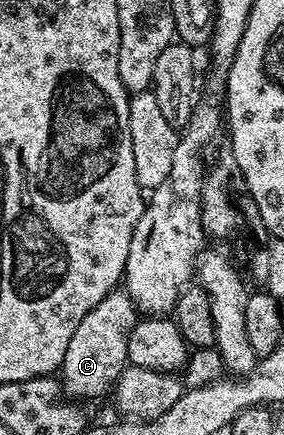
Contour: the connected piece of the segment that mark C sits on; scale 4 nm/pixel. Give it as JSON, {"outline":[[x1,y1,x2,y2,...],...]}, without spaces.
{"outline":[[117,290,106,294,106,298,78,322,78,330,74,330,70,338,60,367,60,381,69,399,98,398,113,389,128,364,128,338,137,319,136,303,128,297,127,291]]}

